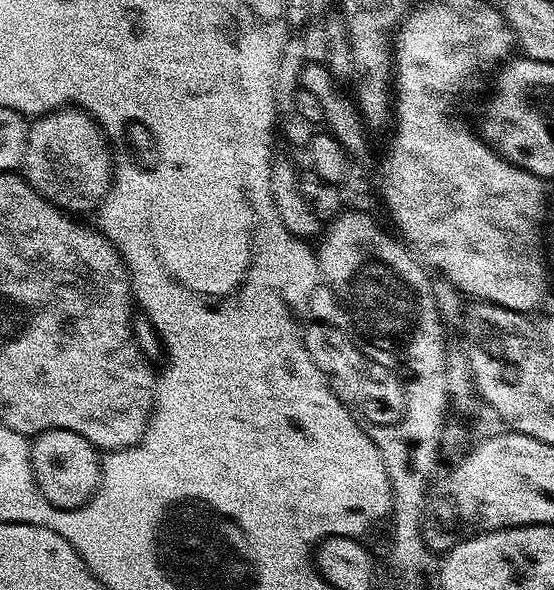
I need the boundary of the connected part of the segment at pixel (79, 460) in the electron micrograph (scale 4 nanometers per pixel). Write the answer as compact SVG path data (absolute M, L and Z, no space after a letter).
M42 431L31 443L33 479L54 507L76 509L89 502L99 482L99 455L93 444L74 431Z

